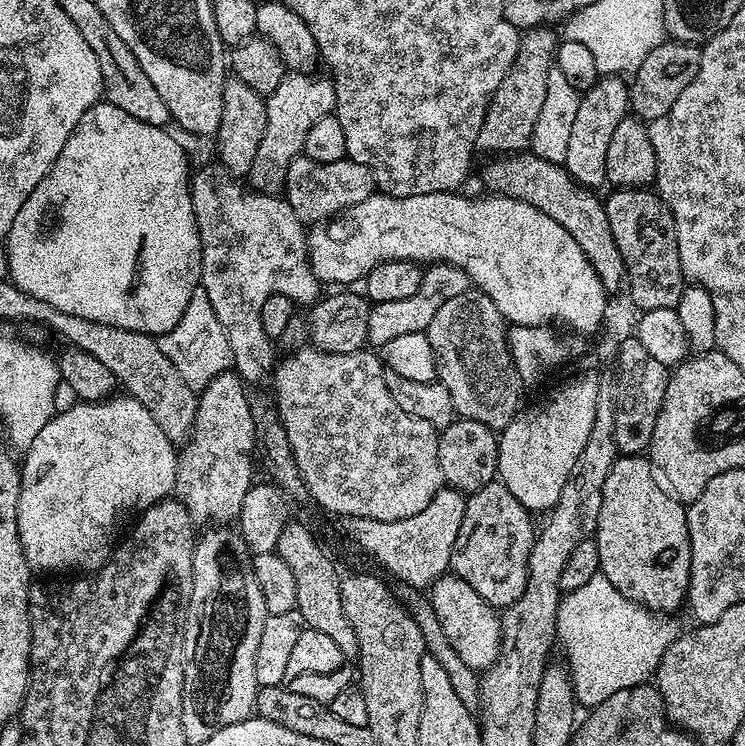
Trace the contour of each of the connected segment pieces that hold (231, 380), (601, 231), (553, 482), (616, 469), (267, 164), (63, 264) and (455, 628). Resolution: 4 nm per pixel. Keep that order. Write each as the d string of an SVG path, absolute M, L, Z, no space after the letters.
M229 370L218 374L218 378L214 378L214 382L210 382L210 386L206 386L198 393L199 400L197 402L196 423L192 427L191 435L187 442L179 449L178 452L178 470L176 471L176 487L174 489L175 499L181 500L191 512L193 521L208 520L204 522L216 522L219 516L239 517L242 510L242 502L246 498L246 494L252 489L254 477L252 477L252 451L257 451L258 441L256 439L256 423L254 422L254 414L252 413L253 401L248 400L248 396L244 393L246 389L245 381L241 380L240 373L235 370Z
M530 150L500 154L489 160L492 161L480 172L480 180L488 187L485 189L489 193L521 200L554 218L554 222L558 222L578 242L578 246L582 246L605 292L615 294L619 288L621 291L625 287L622 253L618 250L618 242L614 242L614 233L610 231L610 218L606 218L604 200L596 197L597 193L593 189L574 180L564 164L548 162Z
M580 372L560 384L545 400L521 407L515 418L499 433L498 466L500 483L505 484L533 514L551 510L562 498L566 478L578 462L578 454L586 447L590 429L594 427L594 410L600 397L602 381L592 372Z
M617 455L614 466L610 466L610 474L606 474L606 486L602 486L602 514L598 514L598 526L594 533L594 539L598 546L600 572L619 592L631 596L637 604L644 605L645 608L656 614L675 613L675 608L678 607L679 604L683 605L685 603L688 595L688 583L690 582L690 534L688 533L688 513L685 505L677 500L675 495L673 495L673 493L658 479L658 473L651 459L645 458L643 455Z
M288 72L266 98L266 134L262 134L258 154L254 154L254 162L246 177L247 183L255 191L265 192L267 196L283 193L290 162L303 153L307 132L314 126L314 122L318 122L318 118L335 113L336 91L331 79L327 75L320 75Z
M107 102L96 104L90 110L86 110L86 114L82 114L82 122L74 126L54 166L48 171L46 178L38 182L30 198L26 198L22 210L18 210L18 218L14 218L14 226L10 226L6 237L6 247L11 283L27 296L38 298L42 302L50 302L50 306L62 310L62 314L74 314L90 322L102 322L106 326L118 326L122 330L145 332L146 335L157 338L163 332L174 330L174 326L178 326L178 318L186 314L186 306L190 306L194 290L200 287L202 274L202 246L194 218L188 156L184 153L183 146L164 128L138 122L138 118L130 118L126 110L118 110L118 106L113 104Z
M455 574L439 576L432 583L430 599L438 614L438 622L442 622L442 630L446 630L446 638L450 638L466 666L477 670L489 668L500 656L500 616L497 609L488 604L470 582Z

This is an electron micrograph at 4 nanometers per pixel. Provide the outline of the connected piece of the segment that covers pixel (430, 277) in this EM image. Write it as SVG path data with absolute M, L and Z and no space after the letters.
M437 262L424 268L422 286L410 294L410 298L401 298L395 302L382 302L372 304L368 310L368 344L379 346L398 338L398 334L414 334L415 332L427 332L430 322L434 322L434 314L438 309L450 302L457 294L469 291L473 287L472 279L461 268L453 264Z

